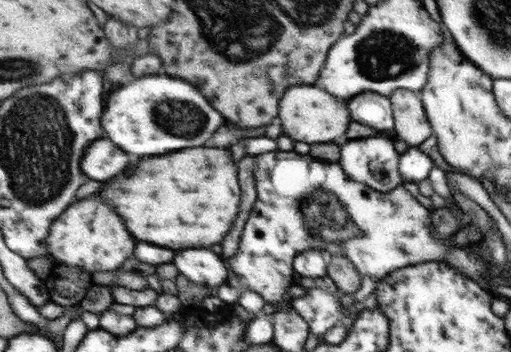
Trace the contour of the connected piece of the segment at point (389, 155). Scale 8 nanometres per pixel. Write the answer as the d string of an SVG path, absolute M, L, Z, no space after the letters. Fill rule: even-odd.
M360 138L360 140L348 140L346 144L339 142L340 168L356 182L365 184L378 192L388 192L404 181L398 176L396 164L399 164L398 152L394 150L392 142L388 138Z

